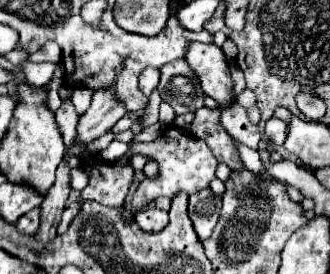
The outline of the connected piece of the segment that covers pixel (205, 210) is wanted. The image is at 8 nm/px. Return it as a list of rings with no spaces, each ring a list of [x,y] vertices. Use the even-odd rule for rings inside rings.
[[[211,189],[197,191],[197,195],[189,195],[189,219],[193,221],[195,233],[199,239],[207,239],[213,233],[213,227],[219,219],[221,197],[217,197]]]

